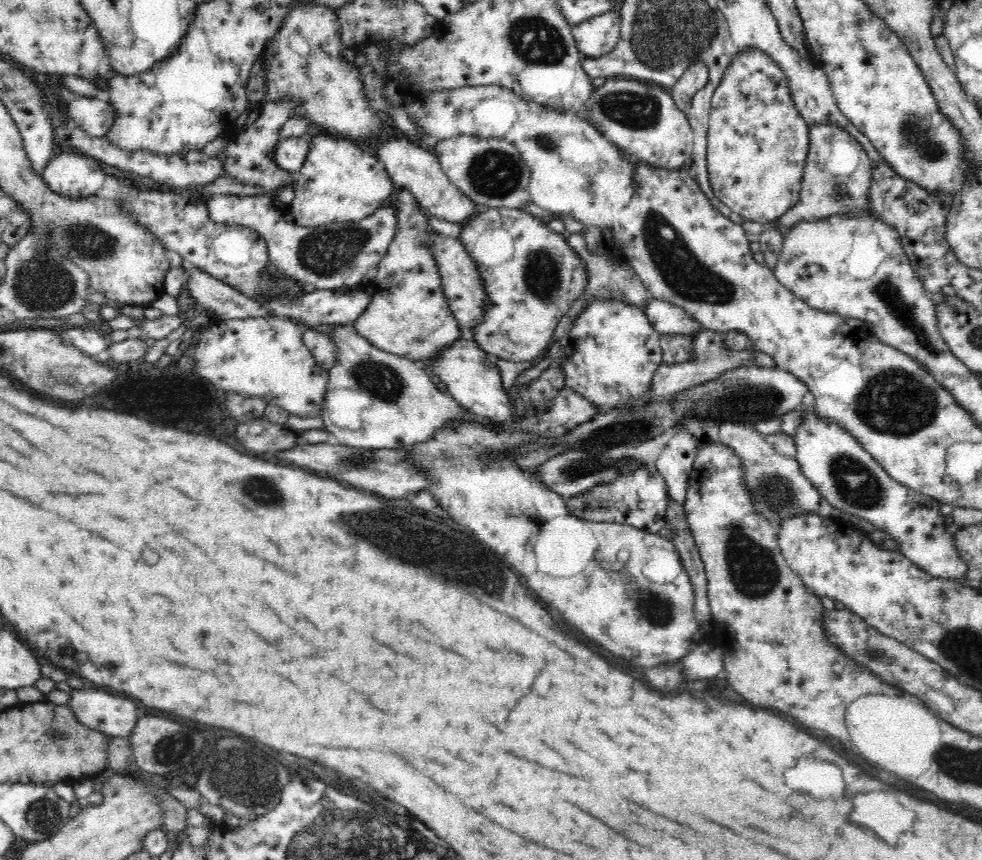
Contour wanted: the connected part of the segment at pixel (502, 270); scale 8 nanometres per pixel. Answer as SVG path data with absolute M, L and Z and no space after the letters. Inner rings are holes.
M489 208L486 212L477 213L467 222L460 233L459 239L476 240L476 232L484 234L493 227L507 230L514 240L514 252L510 260L496 267L481 270L481 279L487 294L485 313L481 321L473 328L474 341L494 359L526 362L536 358L549 344L560 318L585 291L588 275L582 257L576 253L567 238L560 232L548 227L548 222L522 209Z

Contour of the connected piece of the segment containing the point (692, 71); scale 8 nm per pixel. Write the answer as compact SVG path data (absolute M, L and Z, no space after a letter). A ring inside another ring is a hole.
M704 60L692 62L686 72L680 76L680 80L669 89L676 106L686 112L692 104L692 98L698 90L702 90L709 80L709 70Z

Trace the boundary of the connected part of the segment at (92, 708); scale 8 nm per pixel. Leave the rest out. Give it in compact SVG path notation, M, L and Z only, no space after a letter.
M100 688L72 689L67 705L76 718L92 730L128 738L137 725L138 707L132 700L100 692Z

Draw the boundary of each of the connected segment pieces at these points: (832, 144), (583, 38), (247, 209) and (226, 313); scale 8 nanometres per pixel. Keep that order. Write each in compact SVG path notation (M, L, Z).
M814 124L808 126L808 156L803 174L803 182L798 202L780 216L777 228L786 238L788 230L800 222L812 222L812 220L826 220L830 216L840 214L854 214L854 212L866 212L871 210L871 198L869 192L872 187L872 161L863 146L852 135L842 130L836 124Z
M612 10L572 26L578 51L583 57L599 59L613 52L620 35L621 11Z
M270 194L212 195L204 197L204 201L216 223L248 227L260 233L267 244L269 263L290 276L305 292L363 285L364 276L382 260L397 230L397 214L391 205L380 207L359 221L305 227L296 224L289 205Z
M190 264L186 270L188 294L204 308L213 310L217 318L230 320L271 315L256 299L246 296L245 291Z

